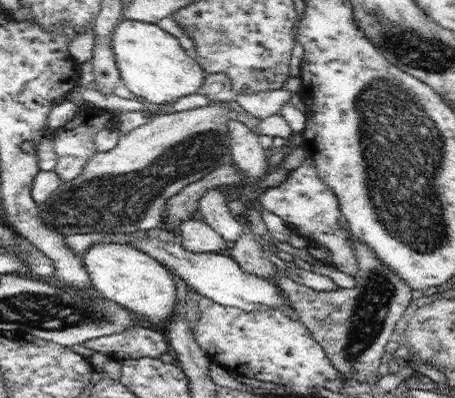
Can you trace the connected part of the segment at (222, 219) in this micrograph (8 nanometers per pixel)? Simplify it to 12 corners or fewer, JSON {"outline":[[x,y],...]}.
{"outline":[[223,186],[213,187],[199,199],[205,222],[227,241],[236,242],[241,225],[227,205]]}

